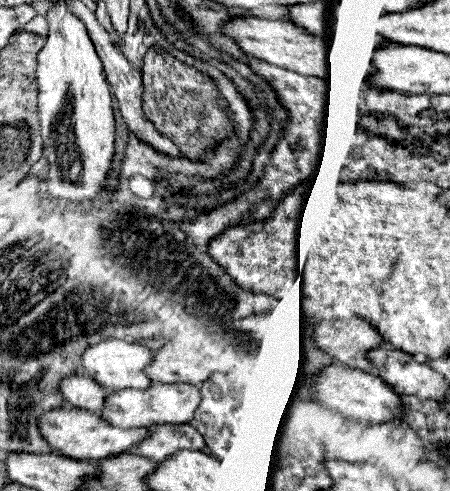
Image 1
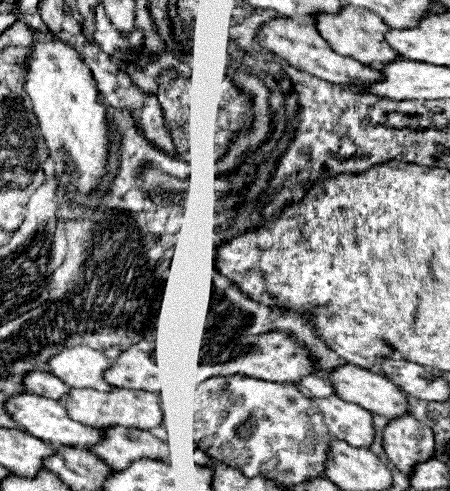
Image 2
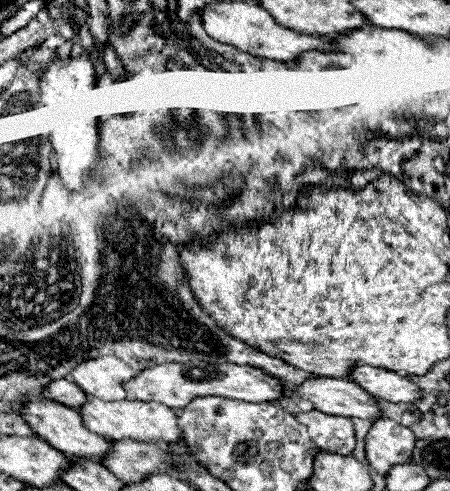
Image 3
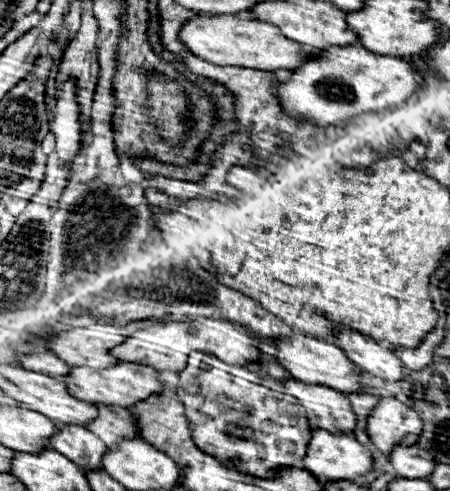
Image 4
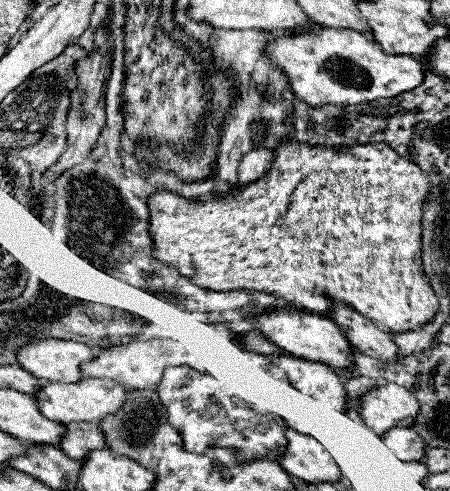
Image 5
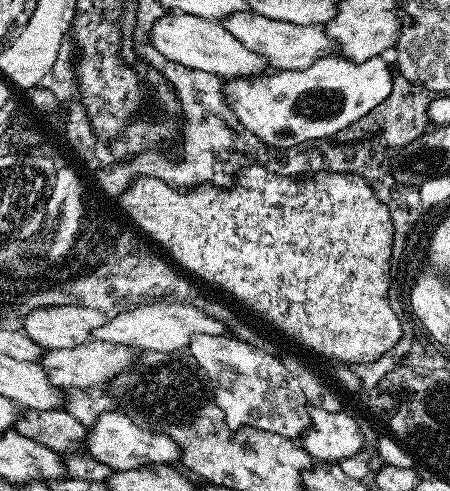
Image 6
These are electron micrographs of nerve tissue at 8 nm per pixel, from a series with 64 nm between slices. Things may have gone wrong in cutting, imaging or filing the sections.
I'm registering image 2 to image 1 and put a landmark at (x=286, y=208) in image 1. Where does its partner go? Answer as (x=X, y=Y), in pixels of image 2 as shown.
(x=300, y=220)

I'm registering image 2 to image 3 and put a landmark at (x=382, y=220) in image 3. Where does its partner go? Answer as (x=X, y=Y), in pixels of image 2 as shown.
(x=386, y=189)

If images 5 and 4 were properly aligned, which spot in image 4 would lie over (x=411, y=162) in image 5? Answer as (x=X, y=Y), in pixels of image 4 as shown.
(x=428, y=182)

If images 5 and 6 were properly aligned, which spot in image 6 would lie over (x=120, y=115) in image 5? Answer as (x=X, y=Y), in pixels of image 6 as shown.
(x=98, y=139)

